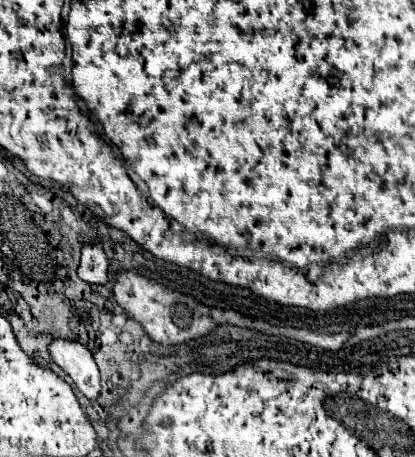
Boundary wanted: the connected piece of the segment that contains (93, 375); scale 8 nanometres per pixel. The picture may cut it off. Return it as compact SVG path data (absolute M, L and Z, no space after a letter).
M56 339L50 345L52 361L70 375L74 385L82 391L82 395L90 401L96 401L100 395L100 373L92 359L92 353L74 341Z

